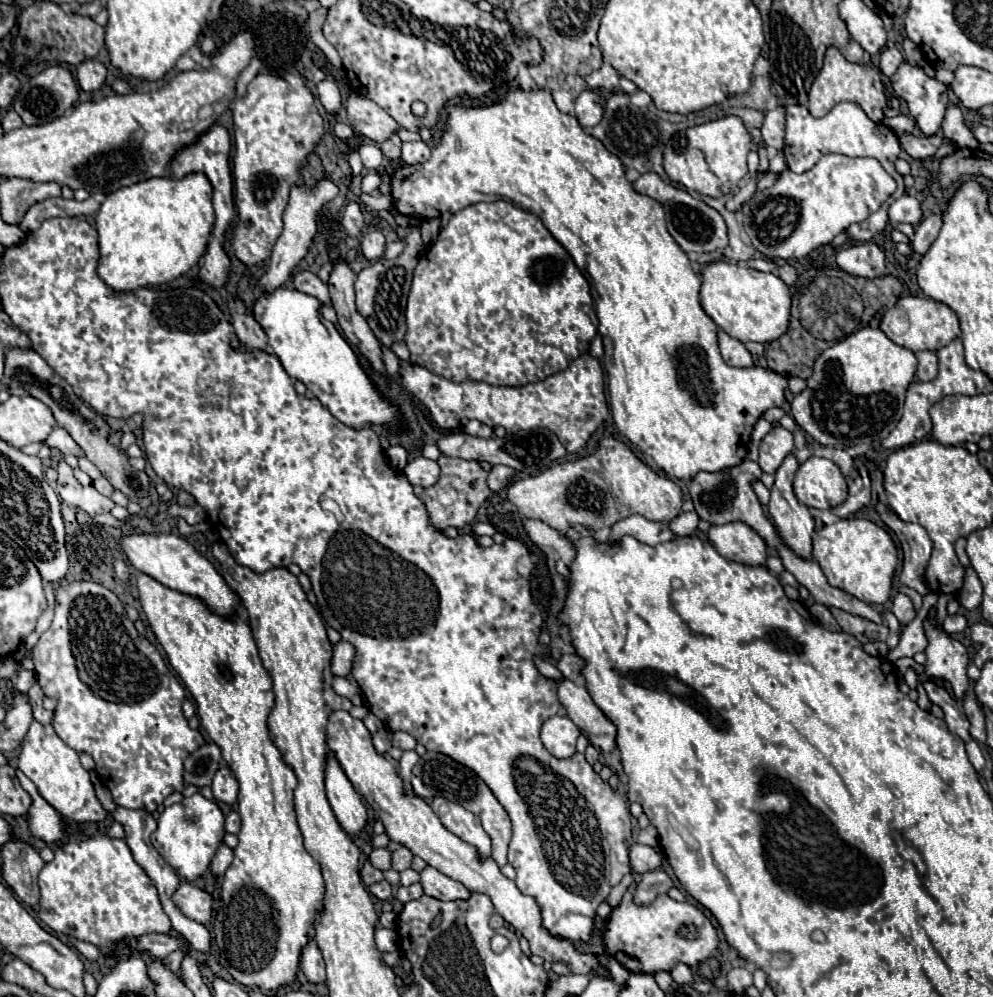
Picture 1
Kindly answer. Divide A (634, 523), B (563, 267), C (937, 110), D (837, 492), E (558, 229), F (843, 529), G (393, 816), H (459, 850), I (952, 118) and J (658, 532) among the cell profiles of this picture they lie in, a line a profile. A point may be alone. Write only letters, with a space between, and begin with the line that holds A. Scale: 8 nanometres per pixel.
A J
B
C
D
E
F
G H
I

